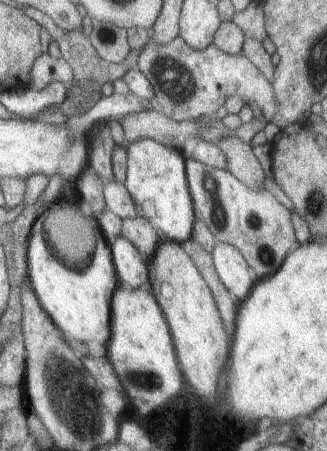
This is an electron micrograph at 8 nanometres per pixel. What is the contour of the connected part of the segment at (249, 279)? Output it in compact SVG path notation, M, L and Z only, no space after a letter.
M217 242L211 252L211 258L213 258L213 266L219 282L225 286L227 292L231 292L239 302L243 302L251 294L251 288L255 286L255 282L259 280L251 272L243 254L231 244Z

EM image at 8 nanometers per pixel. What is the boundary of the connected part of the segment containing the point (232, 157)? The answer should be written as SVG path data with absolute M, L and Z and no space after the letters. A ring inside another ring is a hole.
M227 136L217 140L217 148L223 152L227 160L227 172L231 172L239 182L243 182L251 190L263 190L265 176L257 158L253 156L253 148L247 142L241 142L237 136Z

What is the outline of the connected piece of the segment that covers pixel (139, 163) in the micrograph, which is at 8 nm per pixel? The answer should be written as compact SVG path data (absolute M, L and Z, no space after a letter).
M137 140L127 146L129 148L129 178L127 188L137 204L139 218L149 220L155 228L161 230L165 240L183 244L189 240L193 220L193 208L191 208L191 192L187 192L185 184L185 172L183 172L183 158L175 148L165 148L155 140Z

